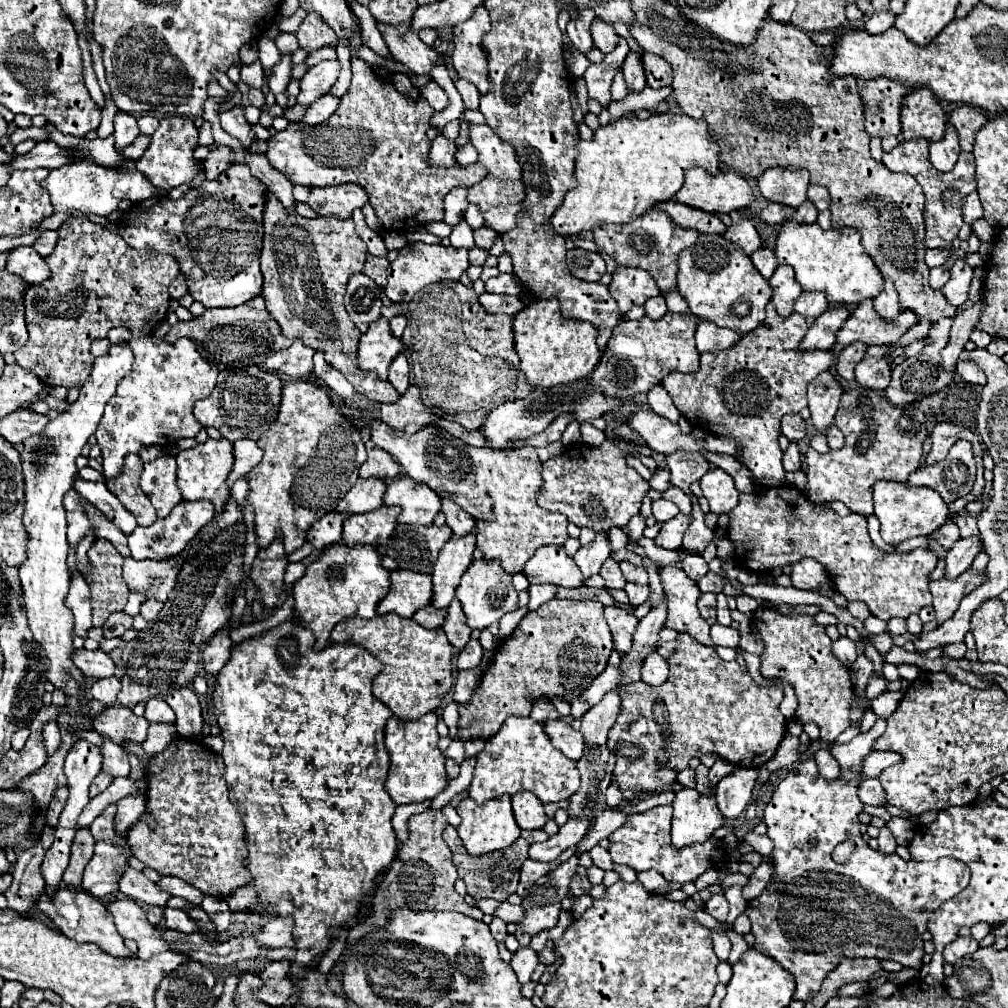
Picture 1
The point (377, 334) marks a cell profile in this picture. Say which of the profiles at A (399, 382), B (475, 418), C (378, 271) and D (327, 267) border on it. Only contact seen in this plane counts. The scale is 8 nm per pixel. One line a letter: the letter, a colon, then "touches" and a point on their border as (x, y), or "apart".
A: touches (390, 364)
B: touches (404, 343)
C: apart
D: touches (364, 368)

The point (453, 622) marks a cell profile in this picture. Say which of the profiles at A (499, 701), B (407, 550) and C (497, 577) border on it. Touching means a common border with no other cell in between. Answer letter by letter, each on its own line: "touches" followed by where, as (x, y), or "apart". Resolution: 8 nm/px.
A: apart
B: apart
C: touches (463, 613)

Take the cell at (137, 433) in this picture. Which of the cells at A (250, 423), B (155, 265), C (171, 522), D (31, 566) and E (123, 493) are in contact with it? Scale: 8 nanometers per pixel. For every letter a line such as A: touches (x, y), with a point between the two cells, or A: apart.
A: touches (201, 399)
B: touches (142, 336)
C: apart
D: touches (117, 385)
E: touches (122, 465)

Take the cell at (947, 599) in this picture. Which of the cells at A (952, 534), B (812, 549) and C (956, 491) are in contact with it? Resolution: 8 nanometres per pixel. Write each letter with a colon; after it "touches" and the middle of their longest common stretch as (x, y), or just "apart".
A: apart
B: touches (930, 593)
C: apart

